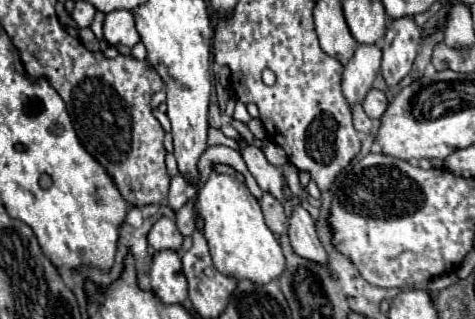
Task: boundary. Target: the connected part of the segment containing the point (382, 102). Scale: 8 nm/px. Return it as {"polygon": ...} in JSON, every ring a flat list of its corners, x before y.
{"polygon":[[370,89,368,95,366,95,366,99,362,101,362,105,364,105,364,111,368,113,368,117,378,119,386,111,388,99,386,99,386,95,380,89]]}

